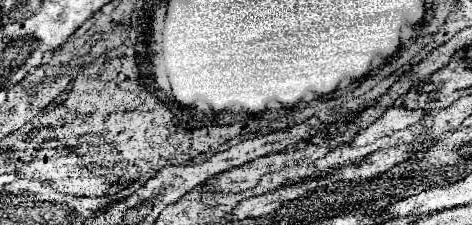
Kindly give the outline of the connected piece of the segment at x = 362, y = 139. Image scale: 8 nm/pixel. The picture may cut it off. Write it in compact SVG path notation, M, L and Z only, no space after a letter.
M392 106L370 128L358 132L348 144L354 146L354 148L366 146L366 144L370 144L370 142L374 142L374 140L378 140L382 136L394 134L394 132L398 132L402 128L408 128L408 126L416 124L422 116L424 116L422 110L406 110L406 108Z

